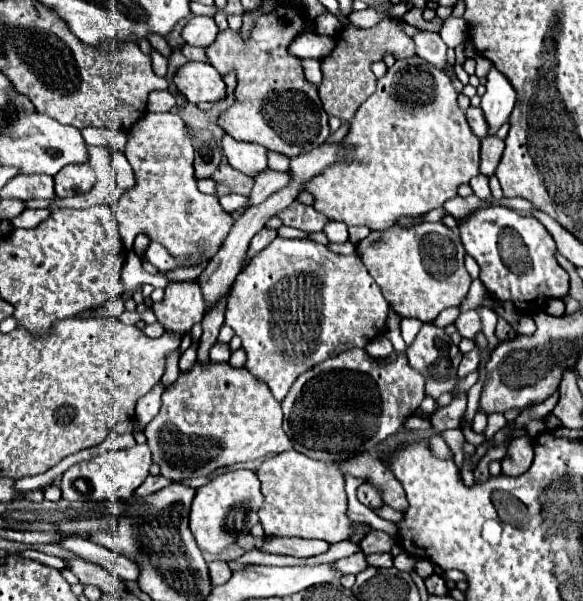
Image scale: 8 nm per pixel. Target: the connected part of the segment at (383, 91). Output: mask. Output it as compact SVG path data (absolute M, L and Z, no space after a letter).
M418 56L396 60L396 64L376 80L376 92L360 104L348 122L350 130L340 142L342 150L346 150L342 152L342 160L336 160L326 172L316 174L304 184L304 190L314 196L314 210L346 226L386 230L394 226L400 216L422 216L442 206L448 198L454 198L460 184L468 184L470 178L480 174L480 140L470 130L464 112L456 104L456 96L458 92L450 78L426 60Z

